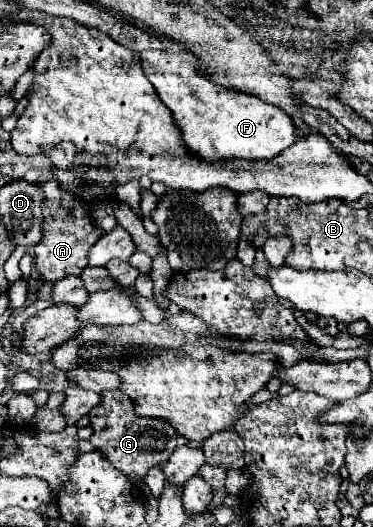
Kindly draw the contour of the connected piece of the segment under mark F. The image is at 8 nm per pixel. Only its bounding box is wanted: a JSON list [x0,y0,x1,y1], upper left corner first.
[140,51,296,161]

